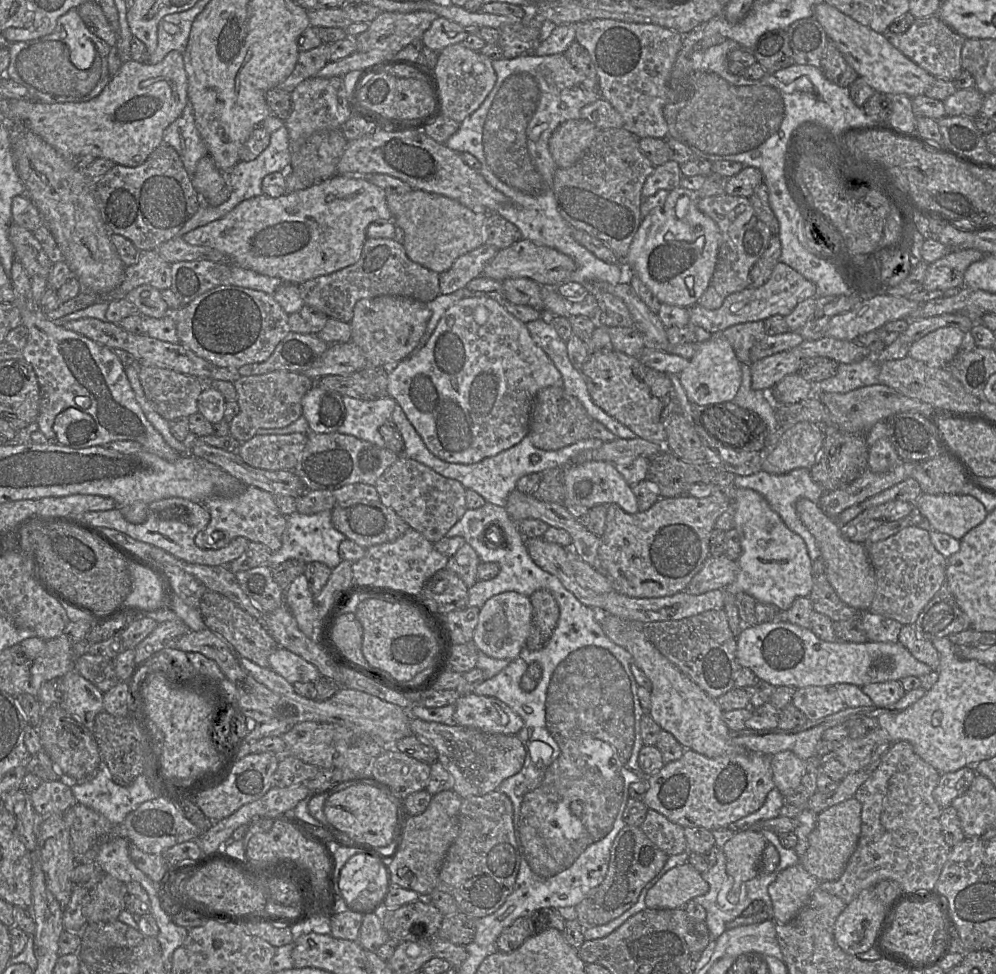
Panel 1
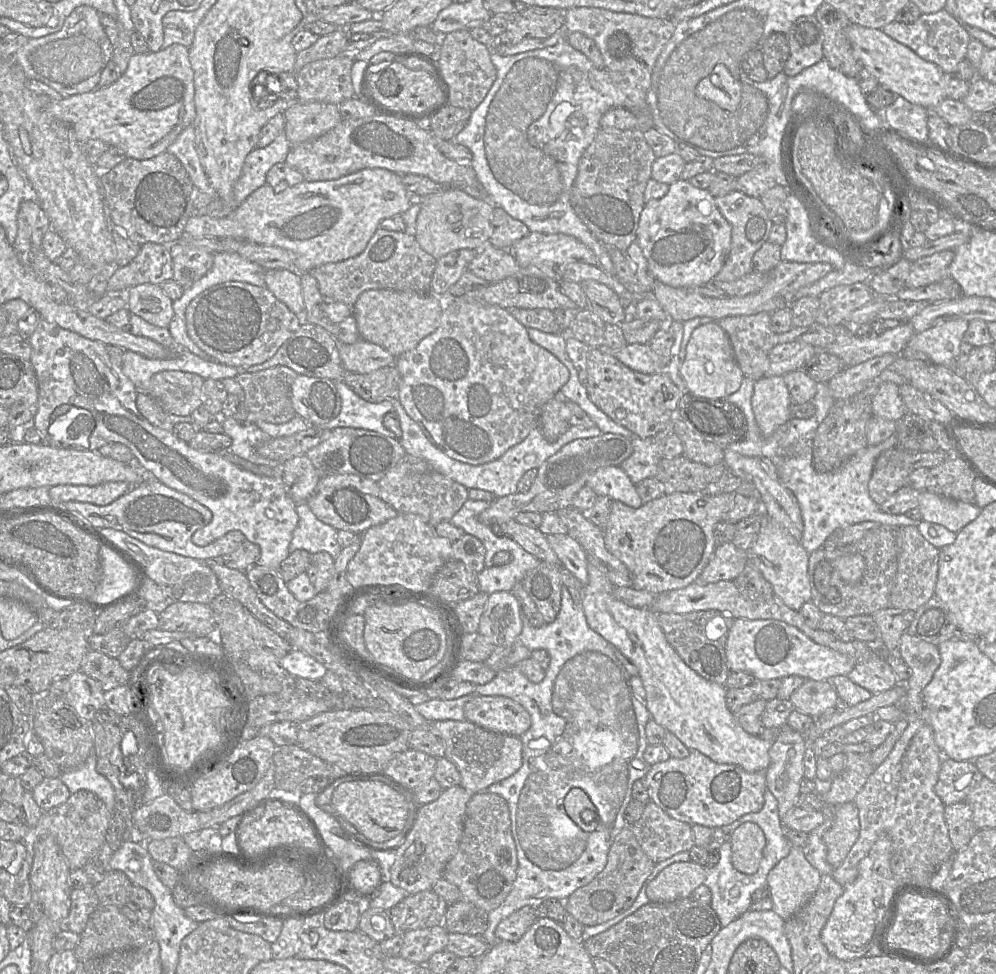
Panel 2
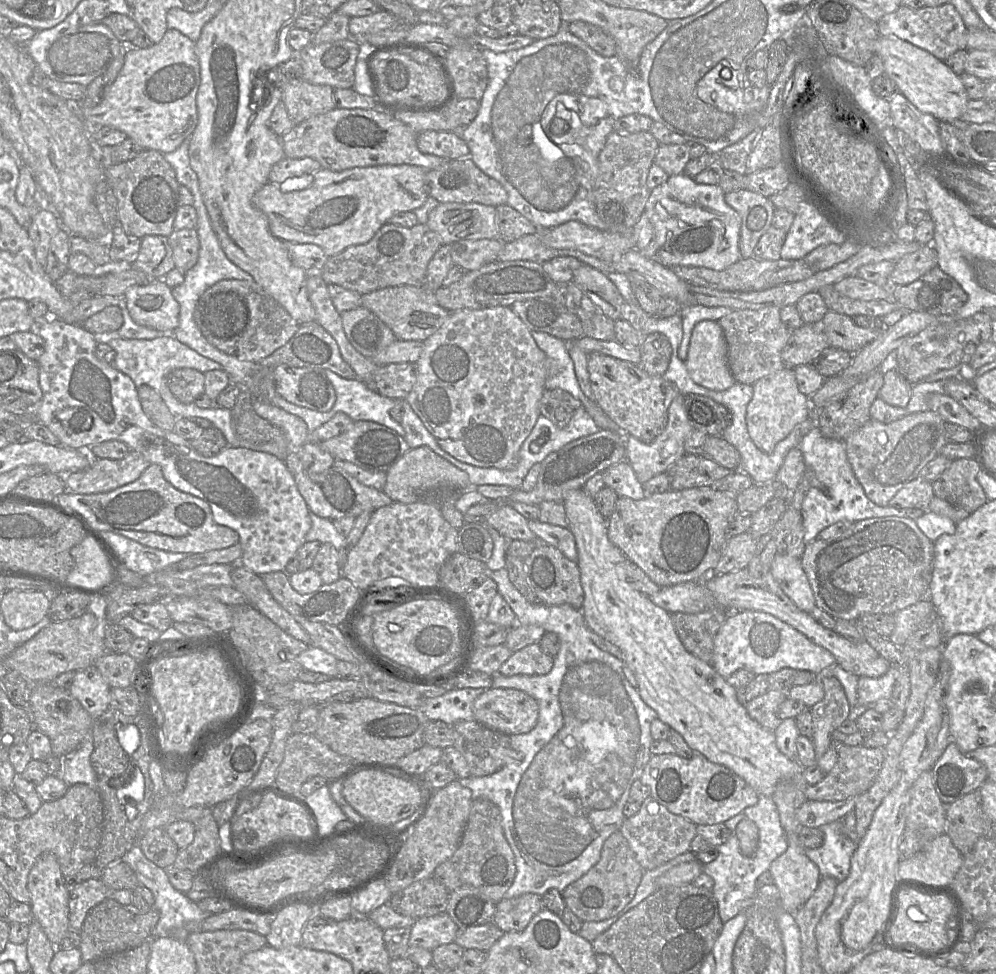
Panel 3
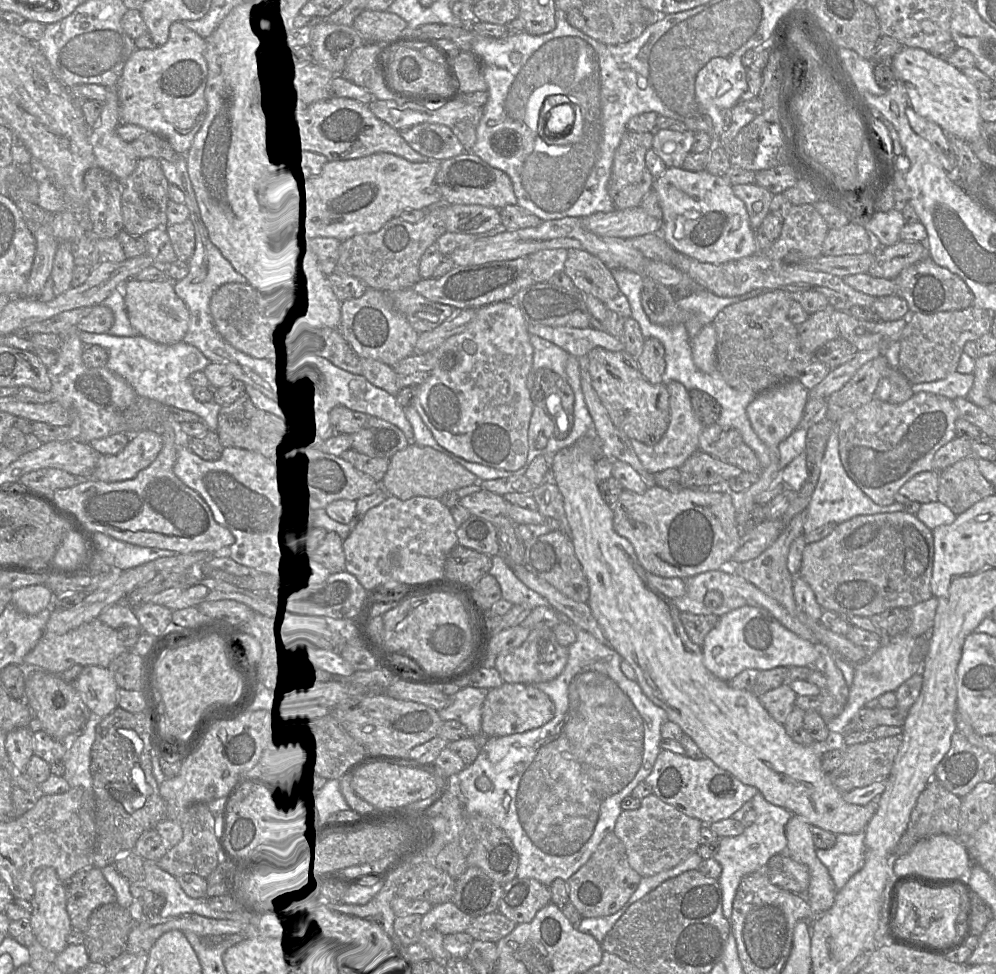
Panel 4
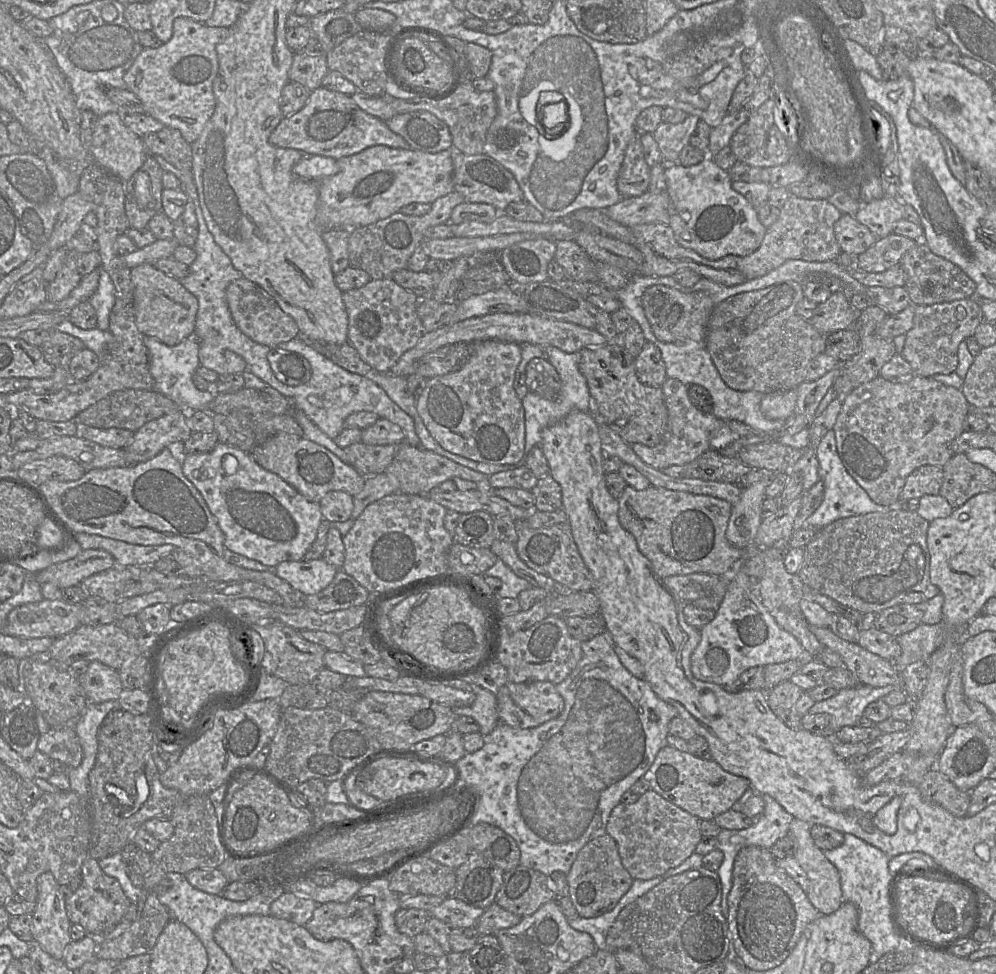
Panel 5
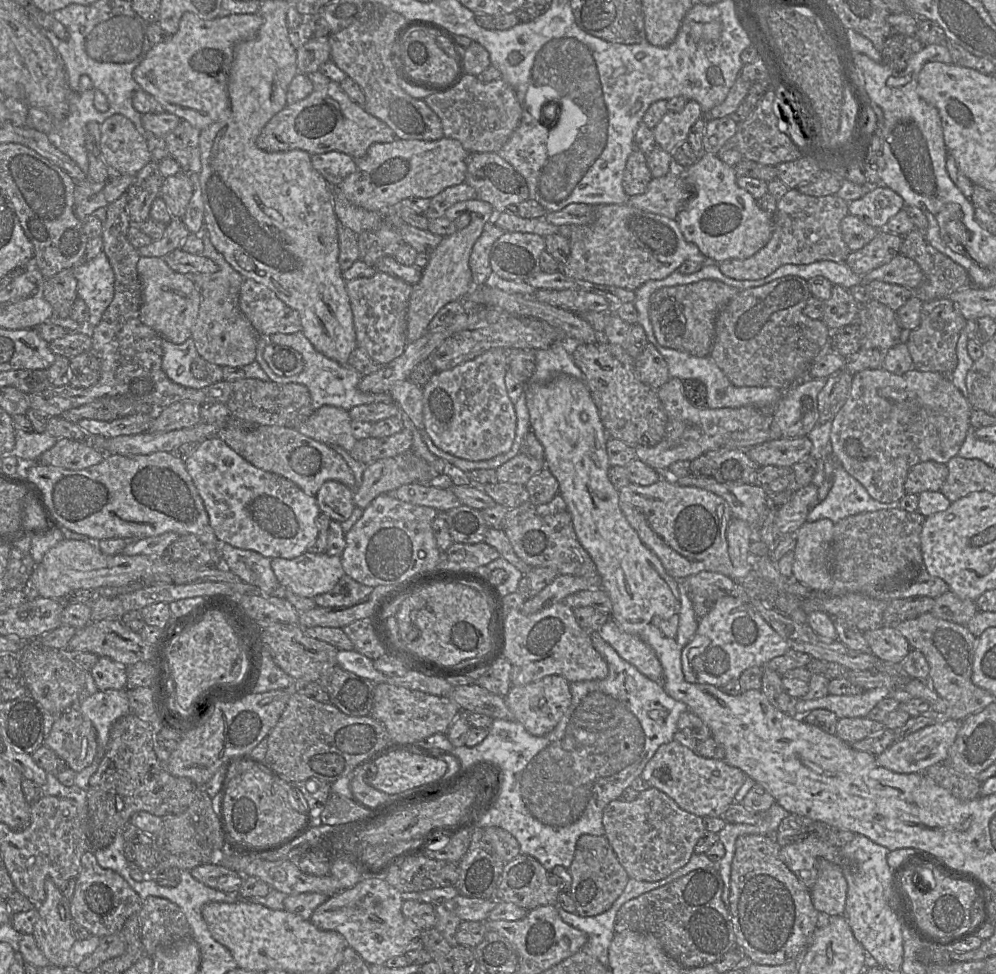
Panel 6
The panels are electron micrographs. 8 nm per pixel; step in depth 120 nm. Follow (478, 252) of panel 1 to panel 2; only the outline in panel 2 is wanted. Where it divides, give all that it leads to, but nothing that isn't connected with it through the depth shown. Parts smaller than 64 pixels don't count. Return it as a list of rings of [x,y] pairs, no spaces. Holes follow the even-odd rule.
[[[465,248],[452,251],[438,259],[432,276],[431,292],[437,296],[447,295],[475,256],[475,249]]]

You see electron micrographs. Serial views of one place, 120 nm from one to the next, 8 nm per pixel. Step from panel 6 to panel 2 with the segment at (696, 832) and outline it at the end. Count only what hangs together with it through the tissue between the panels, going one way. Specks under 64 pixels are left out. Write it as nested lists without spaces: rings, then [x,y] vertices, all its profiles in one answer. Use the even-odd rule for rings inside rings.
[[[651,800],[645,804],[640,819],[627,825],[630,826],[644,853],[655,863],[680,852],[689,852],[695,845],[691,825],[672,818]]]

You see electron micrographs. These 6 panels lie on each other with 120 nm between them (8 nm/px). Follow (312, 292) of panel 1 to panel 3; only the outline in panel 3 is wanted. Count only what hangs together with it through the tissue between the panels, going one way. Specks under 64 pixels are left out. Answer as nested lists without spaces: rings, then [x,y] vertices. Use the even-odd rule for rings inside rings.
[[[386,223],[367,243],[350,246],[330,257],[321,277],[327,285],[339,285],[360,295],[394,286],[425,287],[428,264],[441,245],[441,237],[426,223],[412,227]]]

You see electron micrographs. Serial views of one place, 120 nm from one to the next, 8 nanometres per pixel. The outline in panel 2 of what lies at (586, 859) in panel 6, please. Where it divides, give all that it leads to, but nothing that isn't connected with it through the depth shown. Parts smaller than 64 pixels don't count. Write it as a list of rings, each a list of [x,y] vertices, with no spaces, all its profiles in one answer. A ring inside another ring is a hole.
[[[626,825],[609,849],[605,868],[591,882],[576,889],[566,899],[567,913],[583,926],[595,926],[615,918],[635,902],[655,864],[642,850],[630,826]]]

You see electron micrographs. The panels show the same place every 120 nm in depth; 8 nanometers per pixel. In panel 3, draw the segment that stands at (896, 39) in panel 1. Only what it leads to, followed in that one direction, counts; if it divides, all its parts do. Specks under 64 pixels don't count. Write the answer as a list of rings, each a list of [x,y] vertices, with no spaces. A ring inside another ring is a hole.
[[[949,2],[937,7],[911,9],[901,5],[878,22],[880,36],[896,36],[945,61],[958,50],[967,48],[968,29],[956,8]]]

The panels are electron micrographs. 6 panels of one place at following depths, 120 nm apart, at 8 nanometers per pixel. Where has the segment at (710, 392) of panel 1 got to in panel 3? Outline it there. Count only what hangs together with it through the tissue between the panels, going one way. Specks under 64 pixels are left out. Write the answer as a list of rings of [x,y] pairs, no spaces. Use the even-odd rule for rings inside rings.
[[[702,320],[692,331],[685,365],[699,386],[724,391],[736,382],[727,365],[727,344],[717,321]]]

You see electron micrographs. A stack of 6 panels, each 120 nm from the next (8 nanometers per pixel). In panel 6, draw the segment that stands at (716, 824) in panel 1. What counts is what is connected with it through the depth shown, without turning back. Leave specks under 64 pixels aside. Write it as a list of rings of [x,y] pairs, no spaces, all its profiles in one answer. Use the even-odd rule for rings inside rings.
[[[672,740],[662,744],[644,767],[640,777],[657,788],[683,810],[700,817],[721,817],[734,803],[737,791],[745,782],[746,774],[725,760],[709,759]]]

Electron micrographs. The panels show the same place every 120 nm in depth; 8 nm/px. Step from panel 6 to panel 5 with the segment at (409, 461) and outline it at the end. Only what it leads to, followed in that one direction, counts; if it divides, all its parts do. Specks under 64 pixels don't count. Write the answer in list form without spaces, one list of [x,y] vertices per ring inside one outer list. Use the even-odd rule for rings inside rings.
[[[387,472],[366,477],[363,490],[354,496],[354,508],[350,519],[355,521],[368,505],[390,494],[398,493],[399,488],[398,479]]]

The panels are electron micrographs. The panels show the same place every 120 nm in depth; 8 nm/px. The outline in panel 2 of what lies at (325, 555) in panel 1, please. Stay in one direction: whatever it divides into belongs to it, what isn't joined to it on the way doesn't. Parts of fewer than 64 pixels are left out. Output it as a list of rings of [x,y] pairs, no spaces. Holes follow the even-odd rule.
[[[307,503],[297,506],[299,522],[295,528],[289,545],[289,552],[306,550],[311,555],[327,552],[335,560],[341,552],[334,527],[320,521],[311,511]]]

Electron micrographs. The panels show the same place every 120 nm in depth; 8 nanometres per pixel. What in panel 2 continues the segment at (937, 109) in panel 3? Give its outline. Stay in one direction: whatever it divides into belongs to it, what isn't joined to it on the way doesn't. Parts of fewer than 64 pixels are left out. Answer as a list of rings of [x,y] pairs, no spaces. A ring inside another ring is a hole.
[[[858,24],[848,26],[848,39],[855,56],[883,88],[902,96],[910,103],[926,109],[933,109],[943,99],[945,93],[945,73],[935,63],[919,57],[909,47],[886,35],[881,29],[867,28]]]

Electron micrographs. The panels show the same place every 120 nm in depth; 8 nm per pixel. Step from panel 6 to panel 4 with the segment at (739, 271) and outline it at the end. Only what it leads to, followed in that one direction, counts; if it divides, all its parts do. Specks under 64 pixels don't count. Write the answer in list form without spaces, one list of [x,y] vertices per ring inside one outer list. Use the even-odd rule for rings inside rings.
[[[813,204],[792,205],[779,238],[761,253],[775,260],[783,260],[791,251],[798,251],[806,258],[820,256],[829,230]]]

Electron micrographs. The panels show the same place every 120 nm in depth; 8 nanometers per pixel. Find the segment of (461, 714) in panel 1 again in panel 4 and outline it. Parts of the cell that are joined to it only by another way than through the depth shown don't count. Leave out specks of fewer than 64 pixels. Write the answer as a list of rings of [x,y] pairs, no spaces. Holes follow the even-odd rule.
[[[505,683],[489,689],[481,708],[482,733],[488,737],[523,733],[543,726],[555,714],[555,706],[547,694],[534,684]]]

